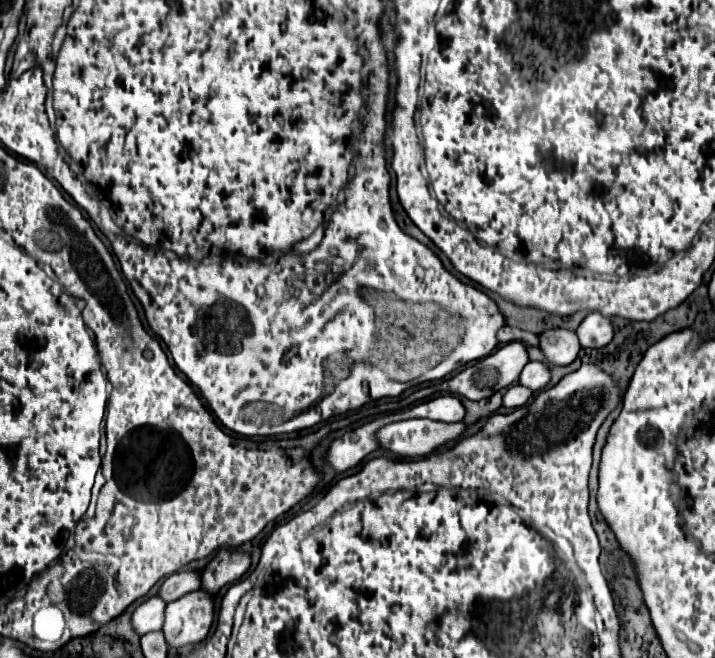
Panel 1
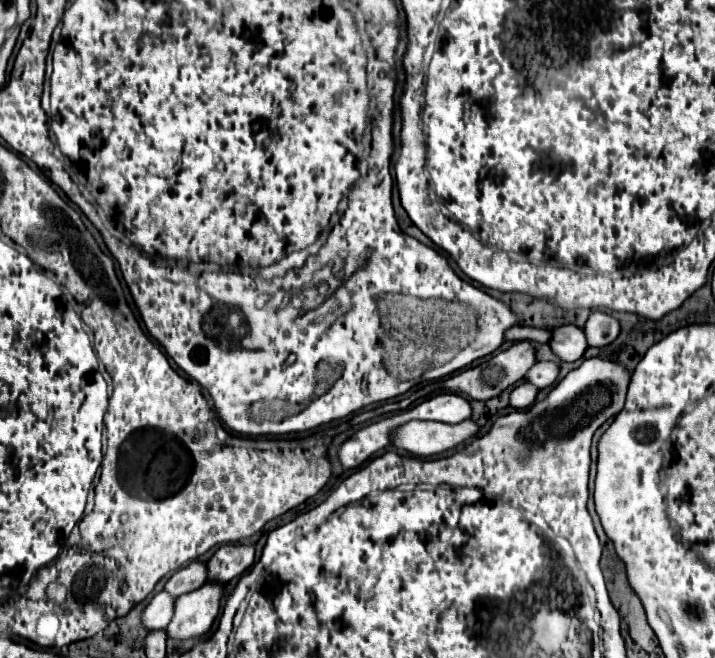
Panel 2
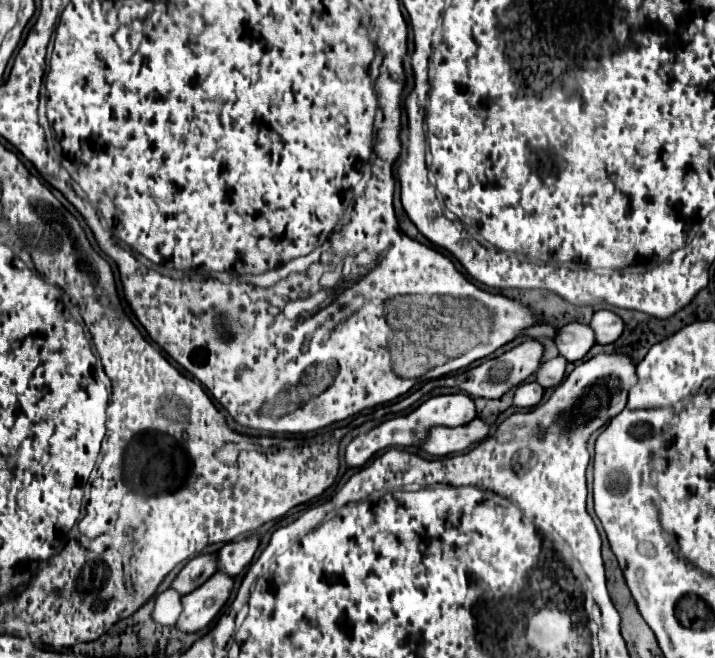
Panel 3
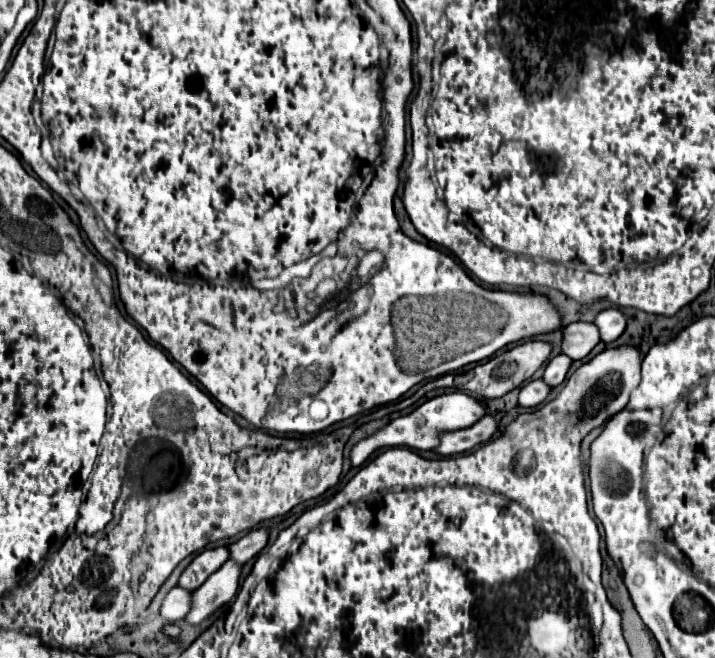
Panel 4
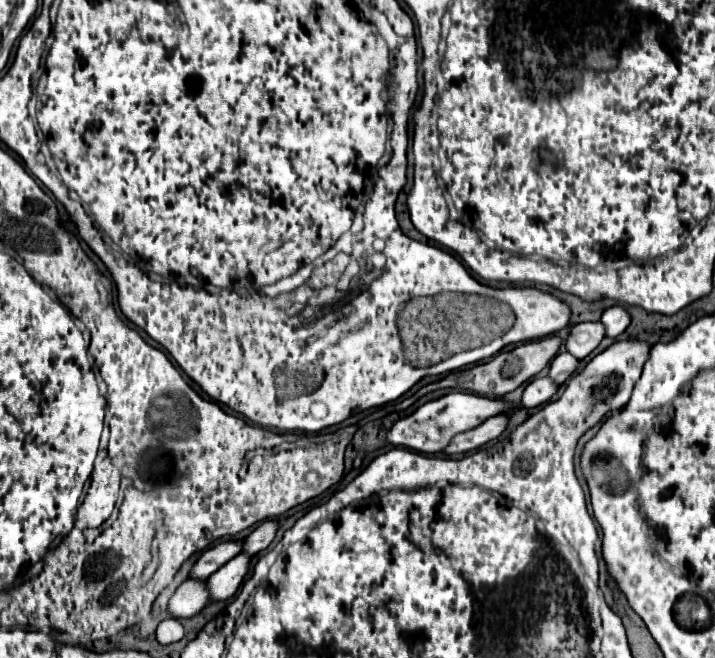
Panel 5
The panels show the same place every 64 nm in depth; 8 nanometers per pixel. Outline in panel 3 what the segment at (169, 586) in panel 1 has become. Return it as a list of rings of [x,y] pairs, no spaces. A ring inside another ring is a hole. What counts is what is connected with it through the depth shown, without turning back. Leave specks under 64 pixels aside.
[[[200,554],[180,570],[172,586],[182,594],[190,594],[216,572],[216,566],[218,566],[218,554]]]

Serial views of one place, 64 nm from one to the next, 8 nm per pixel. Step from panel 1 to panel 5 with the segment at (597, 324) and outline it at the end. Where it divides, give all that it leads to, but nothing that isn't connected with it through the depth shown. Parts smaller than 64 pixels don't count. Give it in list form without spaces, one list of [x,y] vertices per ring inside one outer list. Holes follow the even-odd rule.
[[[616,304],[616,306],[608,308],[608,310],[602,314],[600,320],[602,320],[602,324],[606,326],[606,336],[616,338],[616,336],[620,336],[620,334],[628,328],[628,324],[630,324],[630,314],[628,314],[628,310],[626,310],[624,306]]]

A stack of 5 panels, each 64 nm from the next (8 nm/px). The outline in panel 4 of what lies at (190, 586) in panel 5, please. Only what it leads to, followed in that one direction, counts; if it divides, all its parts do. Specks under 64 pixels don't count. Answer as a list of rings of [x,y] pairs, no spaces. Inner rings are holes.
[[[176,586],[164,598],[160,614],[164,616],[166,622],[178,622],[178,620],[186,618],[190,608],[192,608],[192,592],[182,586]]]

